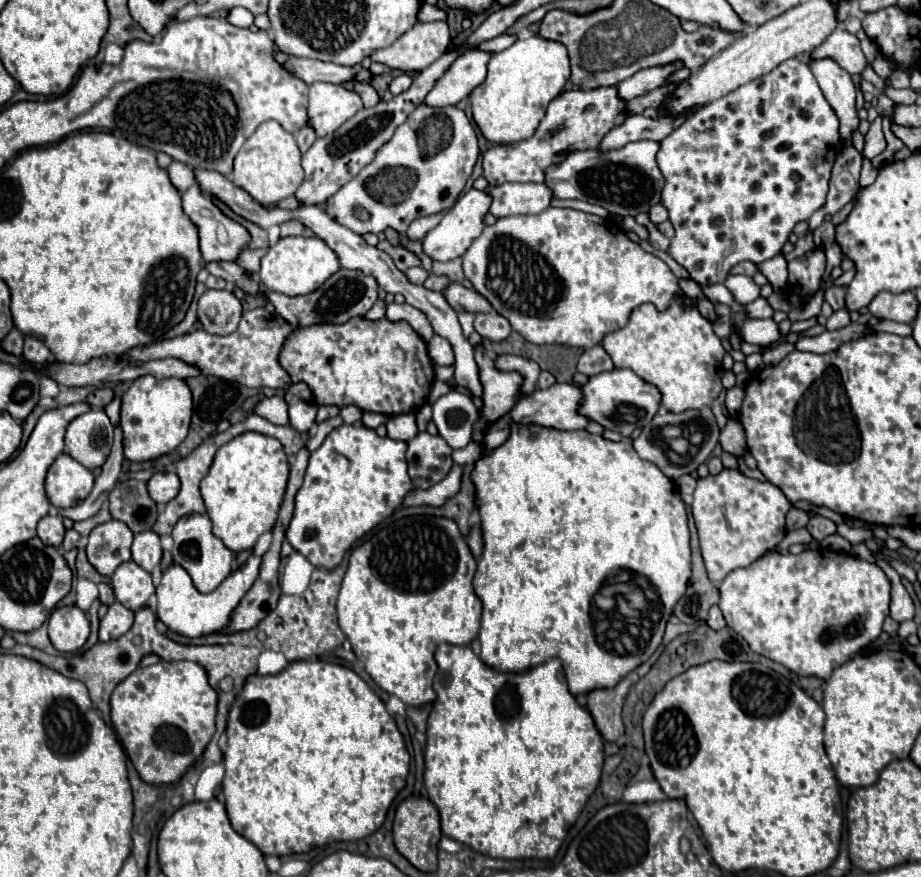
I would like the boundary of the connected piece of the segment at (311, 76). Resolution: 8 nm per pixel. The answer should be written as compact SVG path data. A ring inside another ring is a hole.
M283 52L277 54L277 60L285 68L291 68L291 72L295 72L295 76L299 76L307 84L313 84L313 82L343 84L343 82L355 80L355 68L349 68L349 66L339 66L333 62L321 62L321 60L295 58Z

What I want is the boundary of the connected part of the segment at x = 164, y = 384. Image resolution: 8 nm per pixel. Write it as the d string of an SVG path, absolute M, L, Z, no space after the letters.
M155 376L137 378L125 392L121 404L125 458L129 458L131 462L143 462L143 460L155 460L175 450L187 436L191 410L193 410L193 400L185 380L181 378L157 380Z

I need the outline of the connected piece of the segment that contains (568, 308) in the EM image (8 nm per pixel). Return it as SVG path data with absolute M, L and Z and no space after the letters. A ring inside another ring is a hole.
M547 208L541 214L533 214L533 216L529 216L529 214L505 216L505 218L499 218L495 224L485 226L481 236L463 254L463 272L465 272L467 280L473 284L475 292L485 296L487 302L495 308L495 312L499 312L503 318L507 318L511 328L533 344L565 344L565 346L573 346L573 348L593 348L593 346L599 346L609 332L615 332L615 330L623 328L627 324L631 312L645 302L655 304L655 308L659 312L663 312L671 306L673 298L683 296L683 304L687 308L695 306L695 302L689 296L685 296L683 290L679 288L679 278L669 270L669 266L661 258L657 258L651 252L645 252L639 244L631 242L627 238L627 234L617 224L613 224L611 220L595 216L595 214L587 214L587 212L581 212L581 210L571 210L571 208Z

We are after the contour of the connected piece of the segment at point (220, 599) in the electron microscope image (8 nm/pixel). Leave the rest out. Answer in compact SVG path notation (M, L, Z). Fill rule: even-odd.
M251 554L247 558L247 562L243 566L239 566L237 572L227 576L213 592L201 594L193 586L189 574L183 568L179 568L179 564L173 564L169 570L163 572L161 584L157 586L157 608L155 608L157 618L169 630L173 630L173 632L177 632L181 636L189 636L189 638L219 632L219 630L223 630L227 626L229 614L235 608L235 604L239 604L239 600L245 596L245 592L255 582L255 578L259 574L259 568L261 568L261 556Z

